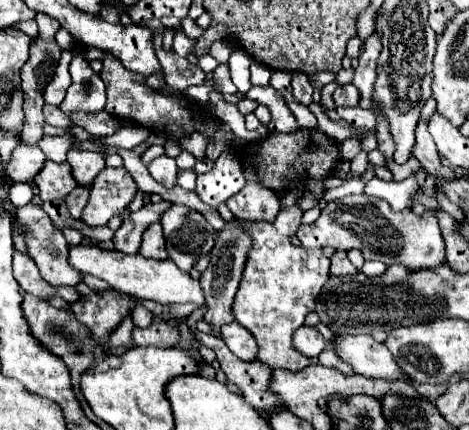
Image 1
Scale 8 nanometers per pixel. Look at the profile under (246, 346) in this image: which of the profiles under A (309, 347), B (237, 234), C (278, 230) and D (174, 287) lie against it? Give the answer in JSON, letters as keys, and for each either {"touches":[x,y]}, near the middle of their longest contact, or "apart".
{"A":"apart","B":{"touches":[225,324]},"C":{"touches":[251,334]},"D":"apart"}

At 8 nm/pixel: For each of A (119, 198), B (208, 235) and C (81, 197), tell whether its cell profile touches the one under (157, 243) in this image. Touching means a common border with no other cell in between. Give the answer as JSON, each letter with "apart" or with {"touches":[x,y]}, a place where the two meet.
{"A":"apart","B":{"touches":[164,239]},"C":"apart"}

